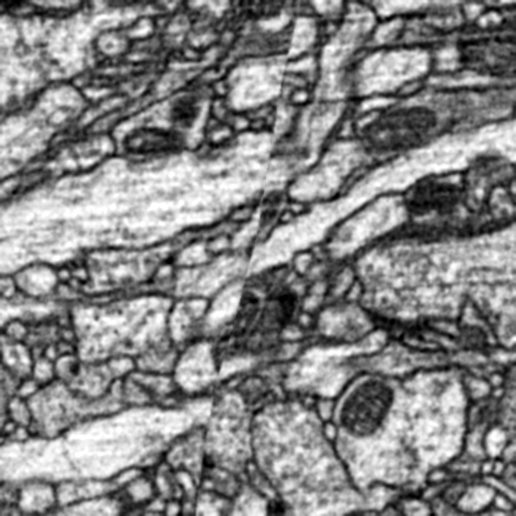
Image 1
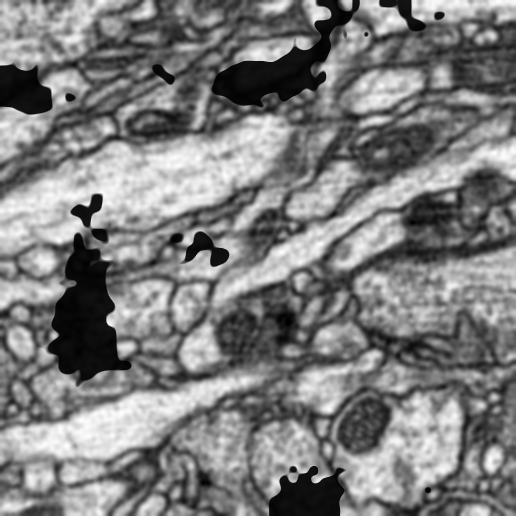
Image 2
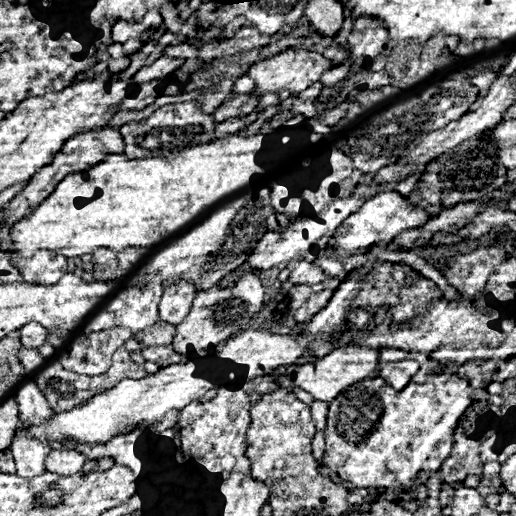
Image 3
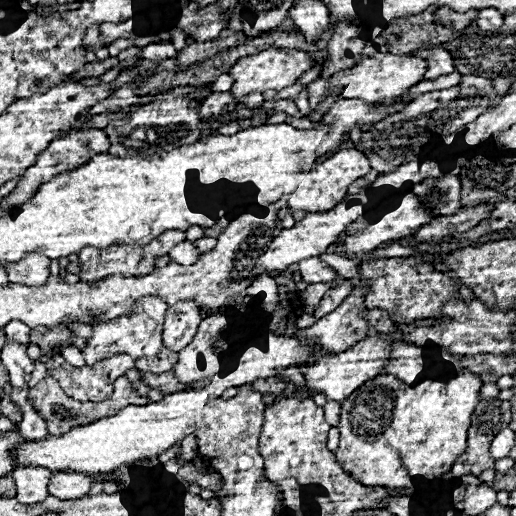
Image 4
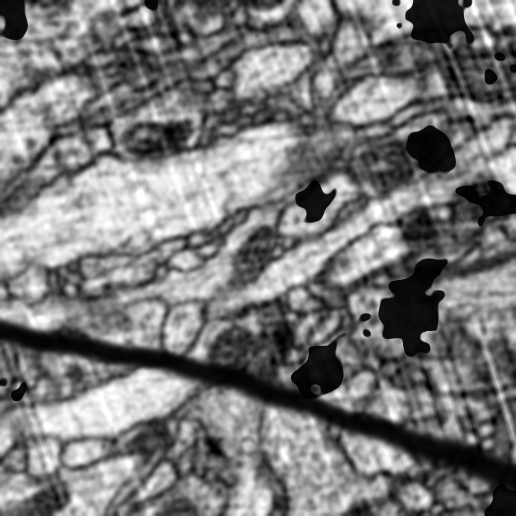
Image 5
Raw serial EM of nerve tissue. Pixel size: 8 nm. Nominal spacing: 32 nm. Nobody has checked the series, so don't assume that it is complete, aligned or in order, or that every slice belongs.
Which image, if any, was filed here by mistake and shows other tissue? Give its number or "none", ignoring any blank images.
none

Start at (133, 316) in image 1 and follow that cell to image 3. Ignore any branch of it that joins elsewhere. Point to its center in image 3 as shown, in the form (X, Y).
(138, 309)

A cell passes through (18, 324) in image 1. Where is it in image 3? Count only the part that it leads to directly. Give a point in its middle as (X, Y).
(33, 335)

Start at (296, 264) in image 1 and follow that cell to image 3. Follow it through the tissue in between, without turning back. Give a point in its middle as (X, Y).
(302, 273)

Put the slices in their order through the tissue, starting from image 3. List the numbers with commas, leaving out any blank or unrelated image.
3, 4, 5, 2, 1

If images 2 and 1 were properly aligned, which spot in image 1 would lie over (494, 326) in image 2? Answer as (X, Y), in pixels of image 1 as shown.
(497, 308)

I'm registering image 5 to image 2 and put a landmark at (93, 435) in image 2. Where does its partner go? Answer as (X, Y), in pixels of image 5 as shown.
(100, 412)

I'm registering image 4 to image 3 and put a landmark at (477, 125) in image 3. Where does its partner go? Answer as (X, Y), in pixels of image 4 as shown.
(494, 127)

